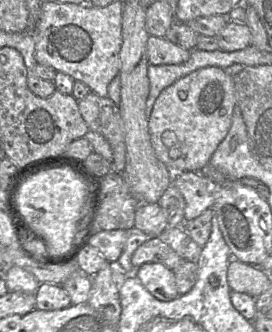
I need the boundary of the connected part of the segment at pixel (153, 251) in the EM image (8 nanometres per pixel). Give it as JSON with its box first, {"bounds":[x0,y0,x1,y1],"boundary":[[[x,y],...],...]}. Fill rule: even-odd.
{"bounds":[131,237,185,270],"boundary":[[[151,237],[140,245],[131,259],[132,265],[136,269],[145,263],[161,263],[169,269],[174,270],[185,261],[185,259],[158,237]]]}

